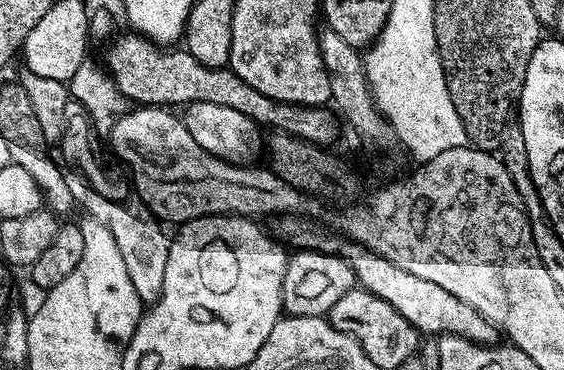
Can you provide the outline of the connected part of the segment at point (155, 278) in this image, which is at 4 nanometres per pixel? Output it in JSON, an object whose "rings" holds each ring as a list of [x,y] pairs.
{"rings":[[[23,73],[20,85],[24,92],[28,92],[28,100],[35,109],[36,120],[40,123],[40,130],[44,134],[46,145],[51,147],[50,155],[53,162],[60,168],[60,176],[64,176],[64,184],[68,184],[68,192],[72,192],[75,203],[86,209],[85,213],[91,218],[100,220],[112,232],[116,240],[116,248],[120,248],[120,257],[124,259],[124,265],[128,268],[128,277],[132,280],[132,288],[136,290],[136,296],[144,304],[153,304],[158,301],[160,292],[164,288],[164,267],[168,264],[168,252],[170,251],[170,238],[165,234],[163,223],[155,218],[149,208],[138,200],[127,200],[122,203],[106,200],[98,196],[90,189],[89,183],[72,163],[64,161],[61,150],[57,147],[61,134],[64,131],[66,120],[65,105],[70,99],[67,83],[56,80],[44,79],[43,76]]]}

